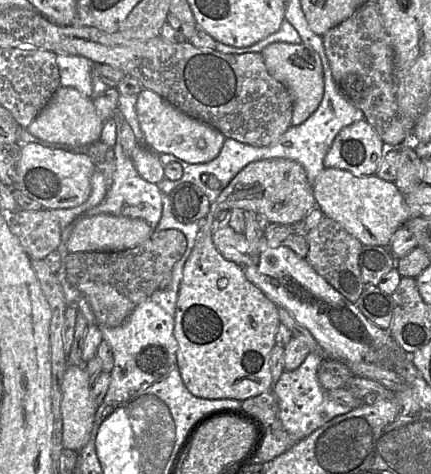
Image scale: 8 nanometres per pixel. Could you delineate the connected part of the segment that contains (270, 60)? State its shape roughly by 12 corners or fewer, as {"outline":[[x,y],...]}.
{"outline":[[275,42],[261,54],[293,99],[301,125],[324,95],[319,55]]}

